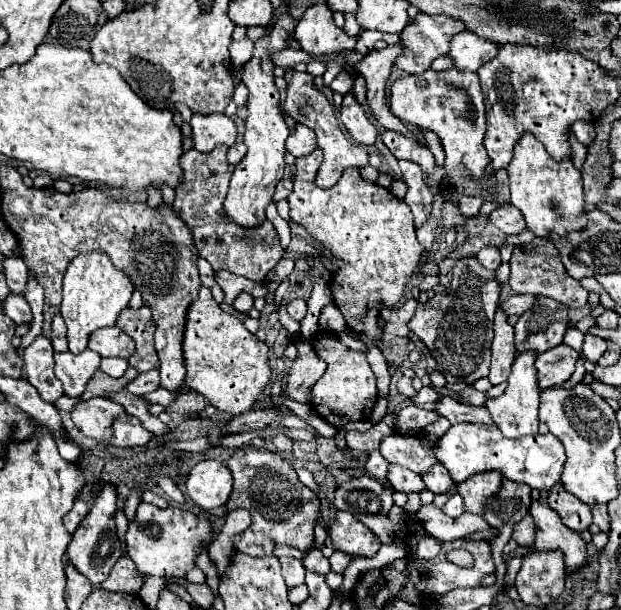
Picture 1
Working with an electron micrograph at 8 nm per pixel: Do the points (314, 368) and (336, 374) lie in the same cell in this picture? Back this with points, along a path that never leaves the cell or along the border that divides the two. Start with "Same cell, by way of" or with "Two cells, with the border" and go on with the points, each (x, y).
Two cells, with the border (310, 342), (315, 353), (327, 364), (325, 374), (312, 388), (313, 400), (310, 405)

